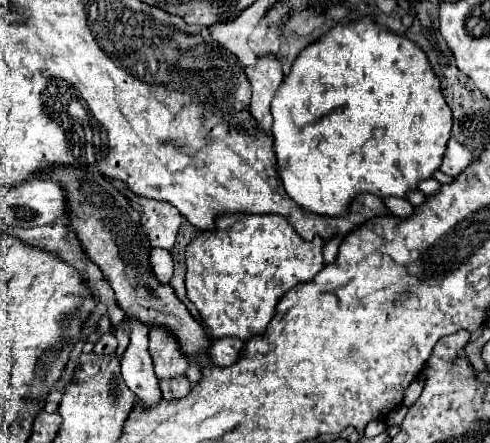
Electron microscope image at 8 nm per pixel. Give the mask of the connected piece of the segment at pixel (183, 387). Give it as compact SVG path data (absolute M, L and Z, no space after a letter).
M185 375L177 379L159 379L159 385L161 385L161 393L165 399L177 399L191 391L191 383Z

